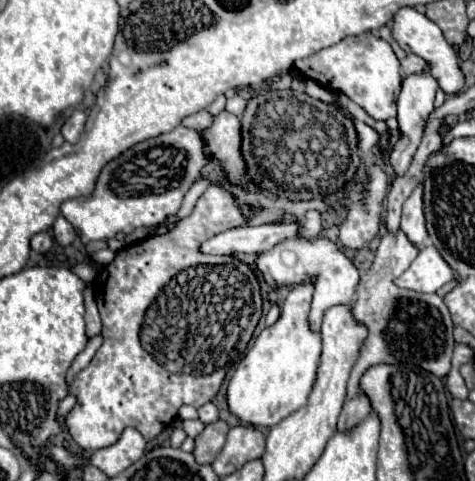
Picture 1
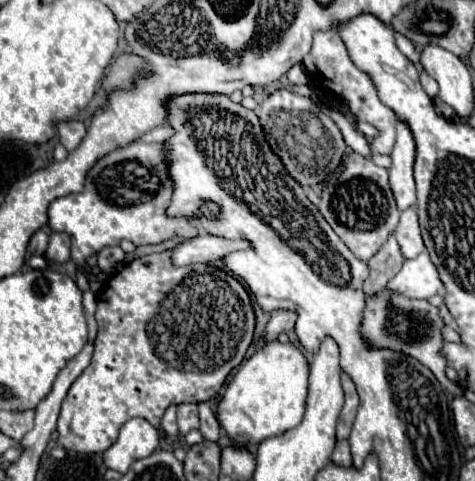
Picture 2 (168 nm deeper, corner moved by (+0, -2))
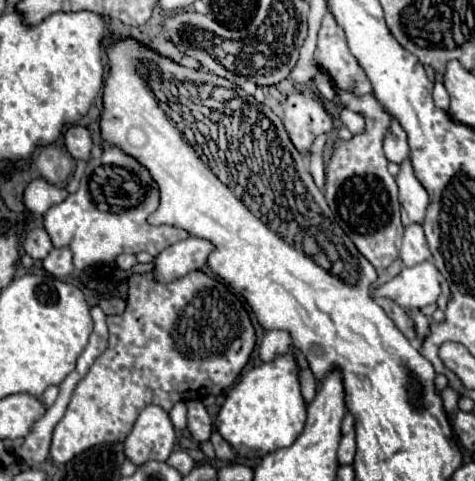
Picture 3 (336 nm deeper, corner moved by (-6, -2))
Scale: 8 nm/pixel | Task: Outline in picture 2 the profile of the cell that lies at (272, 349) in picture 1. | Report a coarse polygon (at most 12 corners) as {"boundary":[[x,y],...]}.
{"boundary":[[271,315],[265,347],[239,365],[217,407],[235,439],[261,443],[305,413],[305,353],[275,341]]}

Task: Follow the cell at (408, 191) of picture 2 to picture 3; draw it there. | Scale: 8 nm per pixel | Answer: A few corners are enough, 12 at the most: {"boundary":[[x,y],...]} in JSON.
{"boundary":[[411,161],[397,175],[403,223],[421,223],[429,205],[427,191]]}

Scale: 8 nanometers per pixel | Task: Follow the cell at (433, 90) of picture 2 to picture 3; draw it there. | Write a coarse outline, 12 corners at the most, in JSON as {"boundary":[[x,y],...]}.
{"boundary":[[441,83],[433,87],[433,101],[443,111],[449,109],[449,97]]}

